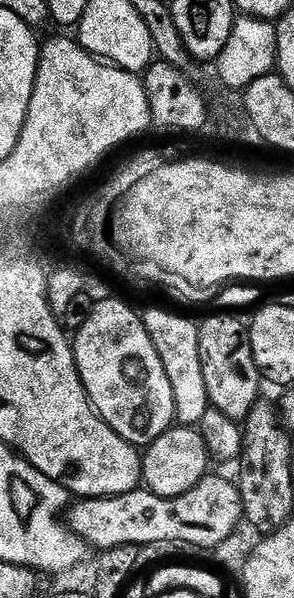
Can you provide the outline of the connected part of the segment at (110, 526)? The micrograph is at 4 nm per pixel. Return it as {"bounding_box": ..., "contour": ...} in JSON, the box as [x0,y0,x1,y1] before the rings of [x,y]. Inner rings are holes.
{"bounding_box":[65,474,244,551],"contour":[[[207,474],[187,494],[171,499],[163,499],[146,488],[117,496],[83,498],[68,507],[65,520],[71,532],[100,551],[123,546],[144,548],[163,542],[213,550],[234,532],[244,517],[237,486],[231,480],[213,475]]]}

